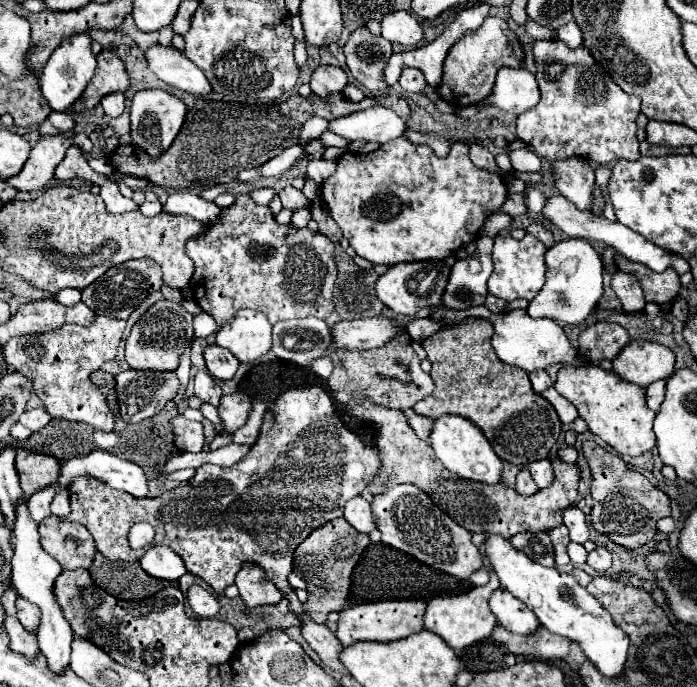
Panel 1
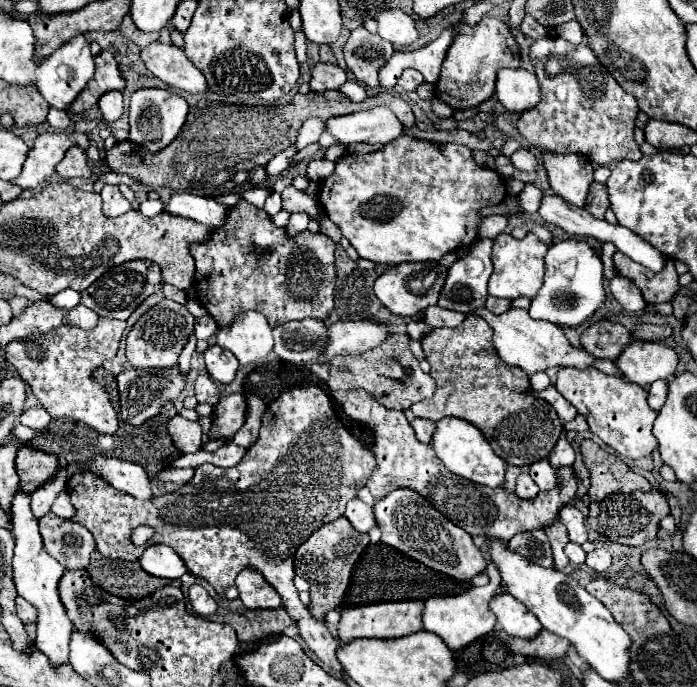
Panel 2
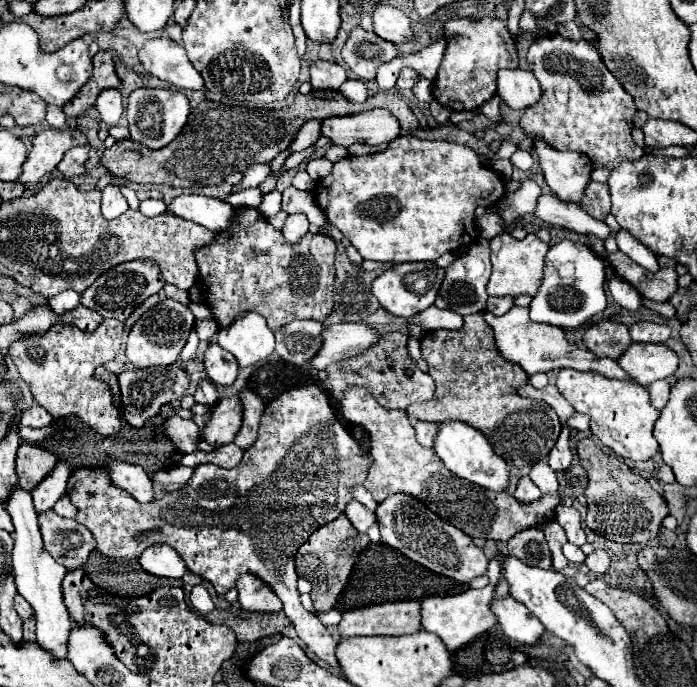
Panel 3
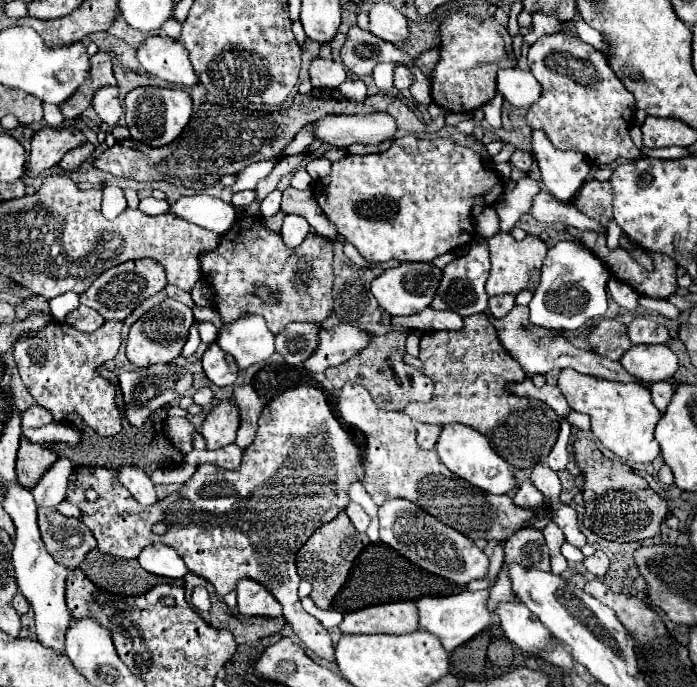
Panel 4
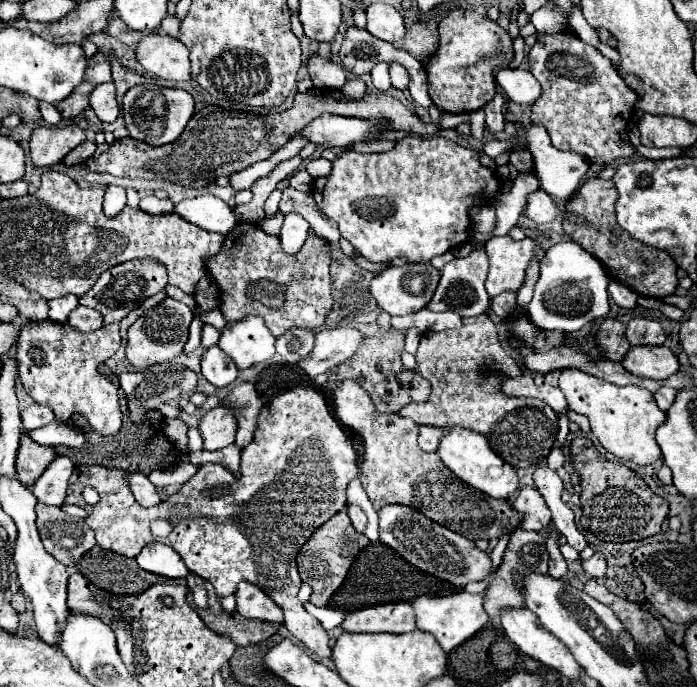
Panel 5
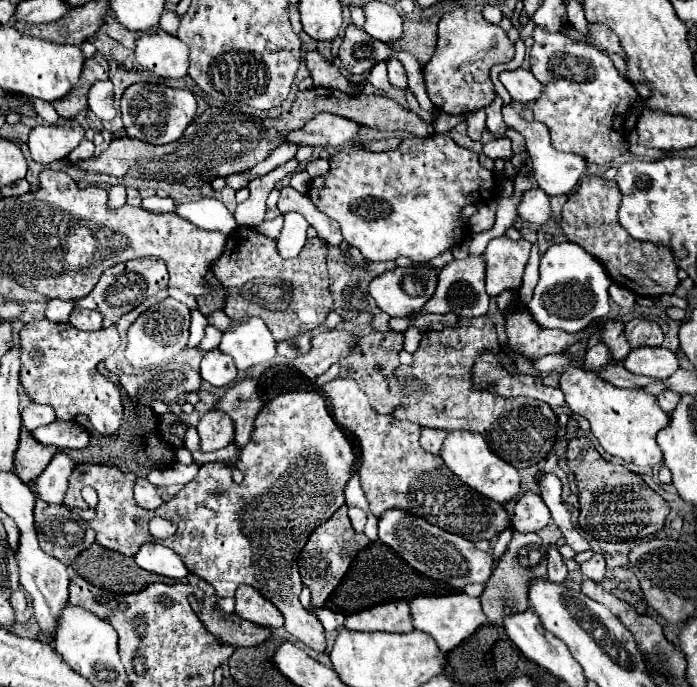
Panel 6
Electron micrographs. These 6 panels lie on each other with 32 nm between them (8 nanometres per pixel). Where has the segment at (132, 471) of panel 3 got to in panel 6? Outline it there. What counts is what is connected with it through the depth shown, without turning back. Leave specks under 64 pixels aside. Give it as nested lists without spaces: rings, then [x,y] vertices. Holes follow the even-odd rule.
[[[138,478],[136,486],[134,486],[134,498],[136,498],[138,506],[142,506],[146,510],[156,510],[164,504],[164,500],[160,498],[156,486],[152,486],[146,478]]]

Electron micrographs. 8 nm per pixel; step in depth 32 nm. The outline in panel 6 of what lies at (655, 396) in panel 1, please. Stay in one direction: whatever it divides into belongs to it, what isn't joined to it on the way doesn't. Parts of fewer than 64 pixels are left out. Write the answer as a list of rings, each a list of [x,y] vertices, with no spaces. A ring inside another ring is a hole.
[[[662,392],[660,396],[658,396],[658,404],[660,404],[660,408],[664,410],[664,412],[674,412],[674,408],[678,406],[678,402],[680,402],[680,396],[676,396],[674,392]]]

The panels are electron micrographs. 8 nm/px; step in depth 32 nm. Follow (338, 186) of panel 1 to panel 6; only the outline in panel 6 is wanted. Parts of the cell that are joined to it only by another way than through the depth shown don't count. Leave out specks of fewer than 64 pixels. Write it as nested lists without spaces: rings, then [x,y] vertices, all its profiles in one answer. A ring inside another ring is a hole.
[[[434,134],[434,136],[428,136],[428,138],[406,138],[402,140],[402,144],[396,148],[396,150],[390,150],[390,152],[370,152],[366,148],[362,148],[360,144],[350,144],[342,150],[338,150],[332,158],[330,158],[330,170],[324,174],[324,176],[318,176],[312,180],[310,184],[310,190],[308,190],[308,196],[310,200],[314,202],[314,206],[324,212],[326,216],[334,218],[340,228],[342,228],[342,234],[346,238],[346,242],[350,242],[352,246],[356,246],[358,250],[362,250],[362,254],[370,260],[370,262],[386,262],[386,260],[396,260],[400,256],[406,256],[406,258],[412,258],[414,262],[430,262],[434,256],[442,254],[446,248],[452,248],[456,242],[460,242],[464,238],[464,230],[466,230],[466,224],[460,222],[460,210],[466,206],[466,204],[476,204],[480,200],[488,200],[492,194],[494,194],[494,184],[496,184],[496,178],[492,176],[490,170],[482,168],[478,164],[478,154],[476,152],[470,152],[462,146],[458,146],[452,138],[444,136],[444,134]]]

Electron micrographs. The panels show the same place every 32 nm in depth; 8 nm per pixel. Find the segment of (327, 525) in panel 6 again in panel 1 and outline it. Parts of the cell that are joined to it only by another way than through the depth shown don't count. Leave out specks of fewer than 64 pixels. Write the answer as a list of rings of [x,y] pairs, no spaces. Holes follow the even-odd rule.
[[[338,518],[334,522],[328,522],[314,530],[304,544],[300,544],[294,552],[294,572],[302,576],[308,584],[308,602],[304,604],[304,610],[316,620],[326,622],[328,612],[342,610],[348,600],[350,590],[350,576],[360,560],[360,554],[370,544],[368,534],[356,532],[344,518]]]

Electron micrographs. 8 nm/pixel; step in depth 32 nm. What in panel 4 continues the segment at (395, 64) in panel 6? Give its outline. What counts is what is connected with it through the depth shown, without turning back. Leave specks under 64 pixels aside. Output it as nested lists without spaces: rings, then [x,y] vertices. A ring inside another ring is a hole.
[[[396,66],[396,68],[394,68],[394,88],[406,90],[406,88],[410,88],[410,84],[412,84],[412,74],[410,74],[410,70],[404,68],[404,66]]]

